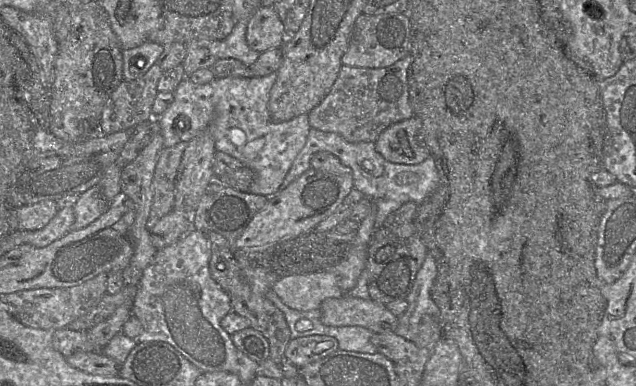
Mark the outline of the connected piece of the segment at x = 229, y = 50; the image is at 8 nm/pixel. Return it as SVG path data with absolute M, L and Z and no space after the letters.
M249 17L241 19L232 32L221 41L219 59L236 59L248 67L257 61L260 53L252 50L246 41L248 22Z

